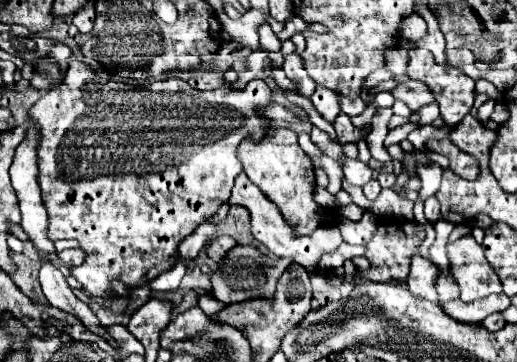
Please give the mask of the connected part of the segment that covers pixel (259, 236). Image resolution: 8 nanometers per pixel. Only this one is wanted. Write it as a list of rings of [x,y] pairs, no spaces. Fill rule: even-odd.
[[[243,172],[235,178],[235,186],[233,186],[229,204],[231,206],[243,206],[243,208],[249,210],[249,214],[251,214],[251,234],[255,236],[257,242],[267,246],[277,256],[293,258],[297,264],[307,268],[307,272],[315,272],[321,254],[335,250],[343,242],[341,232],[339,232],[337,226],[317,228],[311,236],[299,236],[299,238],[293,236],[293,228],[287,228],[287,222],[281,216],[279,208],[275,208],[275,204],[271,200],[267,200],[267,196],[263,196],[263,192],[255,184],[251,184],[251,180],[247,180],[247,176]]]

